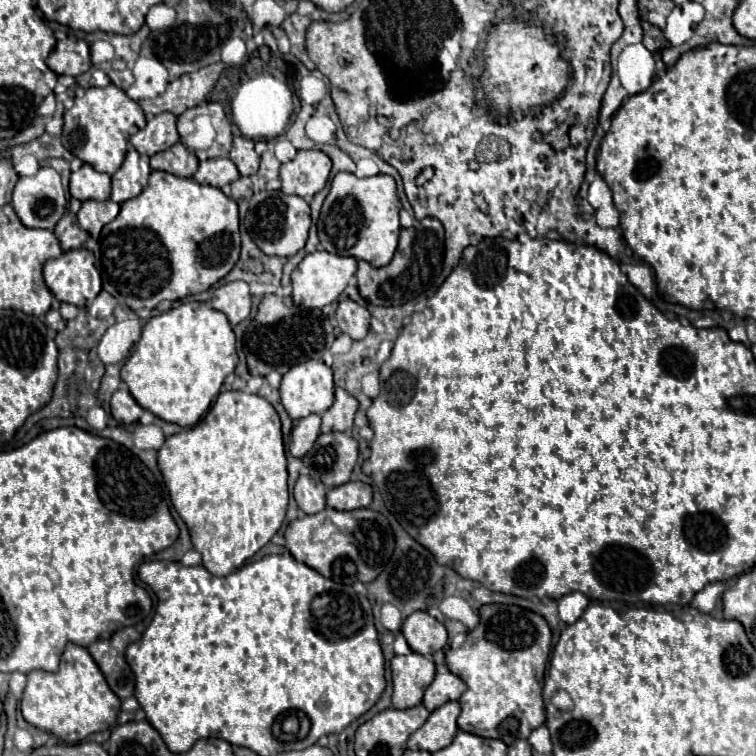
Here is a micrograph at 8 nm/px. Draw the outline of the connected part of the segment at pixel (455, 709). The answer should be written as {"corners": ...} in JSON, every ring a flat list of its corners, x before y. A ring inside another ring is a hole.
{"corners":[[446,702,444,706,430,712,428,720,408,738,410,750,428,750,436,752,446,748,454,734,458,732,458,720,460,716,460,704,458,702]]}

